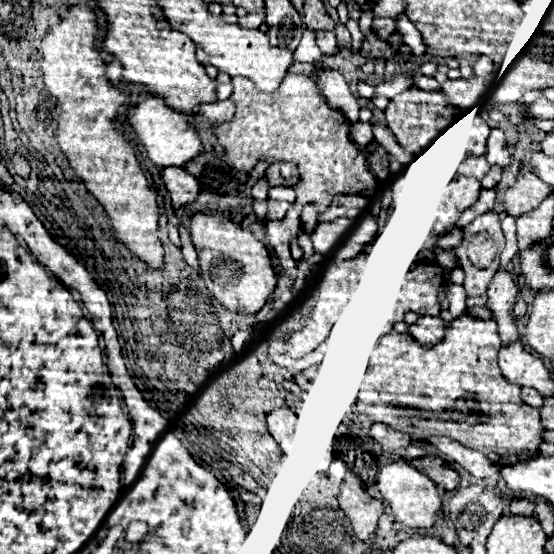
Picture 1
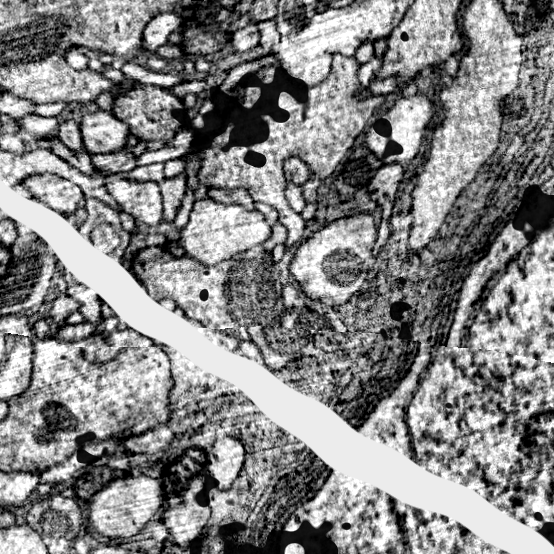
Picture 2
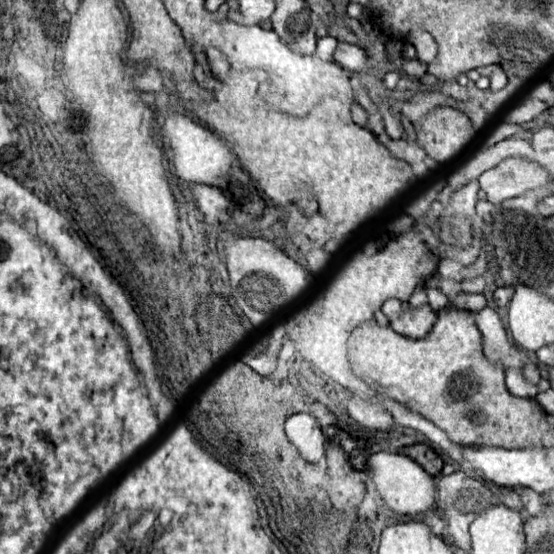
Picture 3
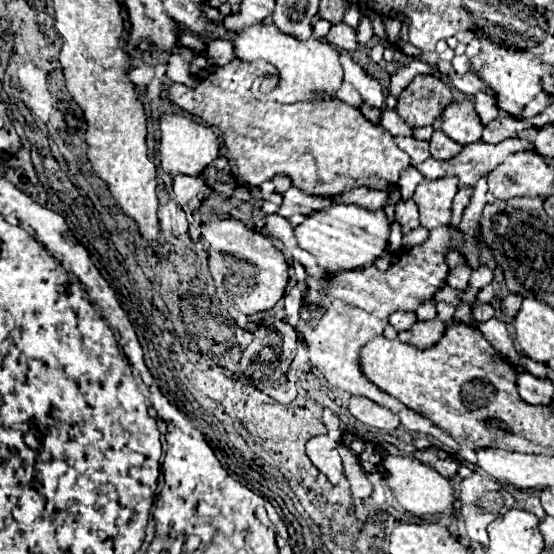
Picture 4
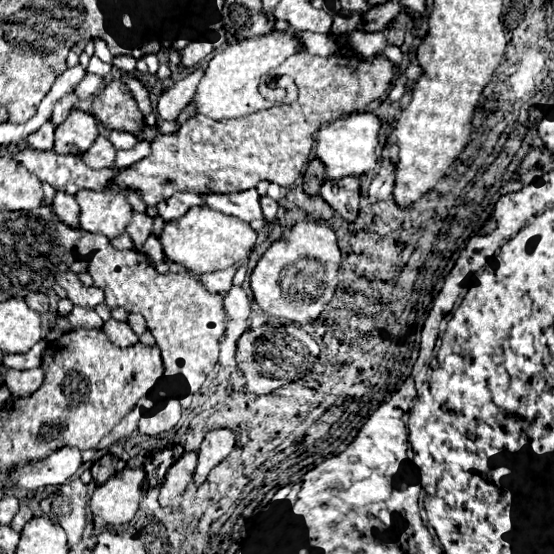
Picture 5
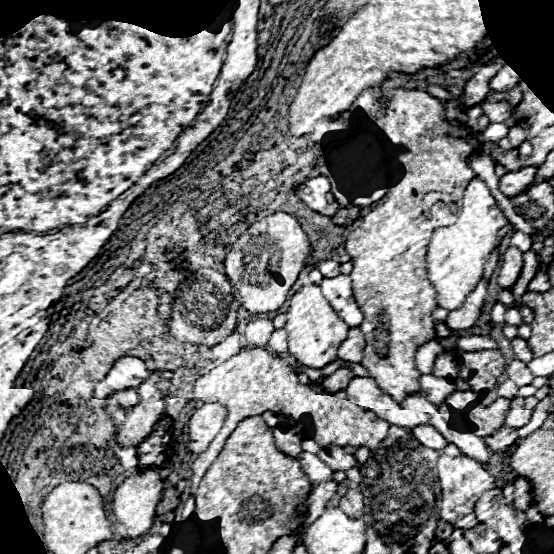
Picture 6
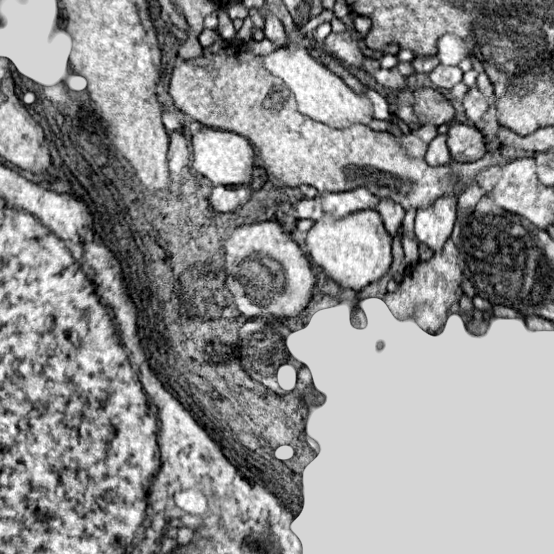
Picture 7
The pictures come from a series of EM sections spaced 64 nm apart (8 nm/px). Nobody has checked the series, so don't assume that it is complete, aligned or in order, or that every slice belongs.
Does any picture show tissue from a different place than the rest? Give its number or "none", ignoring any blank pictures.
none

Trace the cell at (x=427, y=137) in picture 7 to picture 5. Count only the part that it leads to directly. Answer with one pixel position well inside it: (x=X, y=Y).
(x=120, y=141)

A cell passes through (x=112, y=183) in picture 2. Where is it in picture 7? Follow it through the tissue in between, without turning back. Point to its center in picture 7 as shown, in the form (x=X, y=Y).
(x=437, y=227)

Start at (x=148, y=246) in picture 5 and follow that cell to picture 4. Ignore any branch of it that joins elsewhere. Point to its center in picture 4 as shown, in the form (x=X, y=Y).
(x=396, y=241)

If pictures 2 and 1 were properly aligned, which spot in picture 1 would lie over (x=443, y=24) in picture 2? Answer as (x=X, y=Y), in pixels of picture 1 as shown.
(x=132, y=31)

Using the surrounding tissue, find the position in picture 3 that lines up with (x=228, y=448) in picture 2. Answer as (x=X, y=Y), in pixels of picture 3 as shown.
(x=299, y=424)

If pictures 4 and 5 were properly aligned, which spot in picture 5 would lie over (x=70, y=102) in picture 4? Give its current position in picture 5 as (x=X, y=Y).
(x=497, y=85)

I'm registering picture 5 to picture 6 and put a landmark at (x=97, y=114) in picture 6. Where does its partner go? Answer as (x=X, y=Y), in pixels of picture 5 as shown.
(x=507, y=370)

